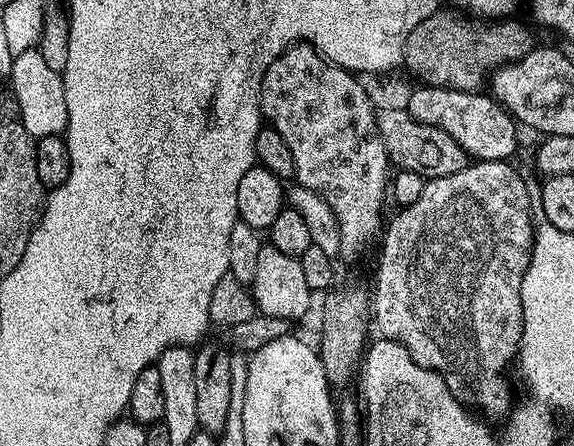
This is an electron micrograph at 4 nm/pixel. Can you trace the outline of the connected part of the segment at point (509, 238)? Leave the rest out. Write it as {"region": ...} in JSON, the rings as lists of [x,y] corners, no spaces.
{"region":[[[478,160],[470,162],[467,167],[458,170],[458,174],[446,174],[446,178],[434,178],[425,183],[422,190],[422,198],[418,202],[410,202],[410,206],[400,208],[397,216],[392,221],[387,221],[382,232],[384,245],[380,248],[380,265],[376,268],[376,292],[374,288],[374,299],[372,302],[372,314],[374,317],[374,328],[385,340],[393,340],[402,346],[418,362],[418,366],[429,368],[437,372],[446,382],[450,394],[454,394],[461,404],[472,410],[479,410],[485,417],[500,416],[504,418],[509,415],[513,407],[512,392],[504,381],[504,371],[508,363],[517,359],[520,351],[520,339],[524,333],[524,319],[522,318],[522,278],[530,266],[532,257],[532,238],[534,235],[534,200],[528,197],[528,188],[524,180],[512,169],[513,165],[507,160]]]}

